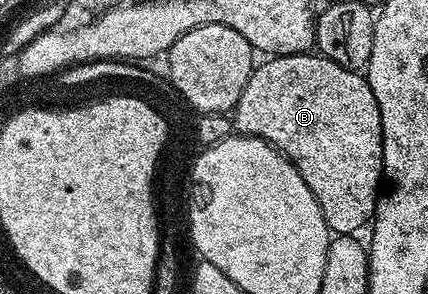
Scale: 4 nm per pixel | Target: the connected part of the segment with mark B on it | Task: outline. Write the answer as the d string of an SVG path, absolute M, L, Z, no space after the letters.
M312 51L299 52L297 55L274 55L266 59L266 64L258 63L249 76L247 86L243 86L243 94L239 94L237 105L231 112L232 123L236 131L243 136L256 136L259 140L266 140L272 144L290 164L293 169L307 182L307 190L315 198L315 202L321 207L321 213L325 215L325 224L330 233L339 236L352 236L360 233L360 228L370 223L373 212L377 209L377 198L383 187L383 126L379 118L379 102L375 102L375 94L371 94L371 86L368 79L360 71L344 68L337 62L333 62L320 54Z

